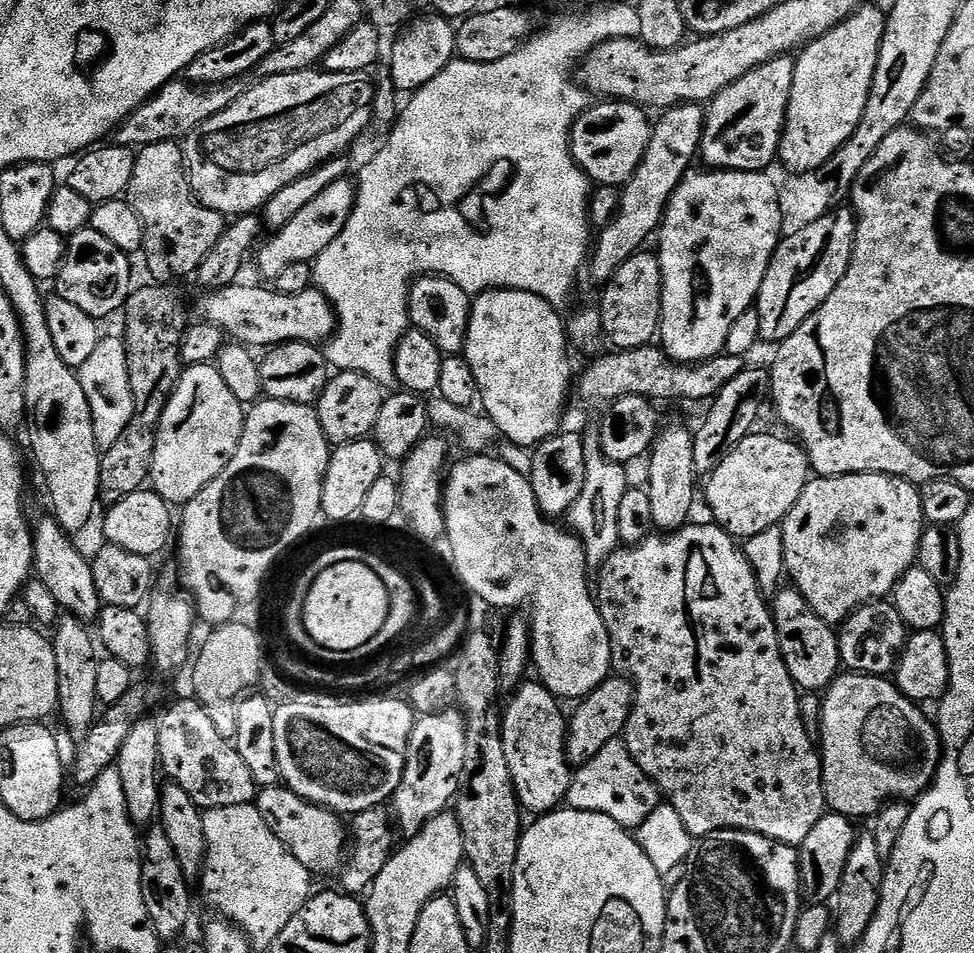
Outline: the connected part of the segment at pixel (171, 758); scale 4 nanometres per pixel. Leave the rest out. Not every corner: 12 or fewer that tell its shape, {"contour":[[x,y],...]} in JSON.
{"contour":[[199,700],[170,705],[163,775],[201,810],[255,801],[258,786]]}

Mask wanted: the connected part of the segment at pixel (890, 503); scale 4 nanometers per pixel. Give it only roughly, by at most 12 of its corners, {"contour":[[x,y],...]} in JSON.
{"contour":[[809,479],[782,527],[787,579],[839,626],[917,563],[920,489]]}

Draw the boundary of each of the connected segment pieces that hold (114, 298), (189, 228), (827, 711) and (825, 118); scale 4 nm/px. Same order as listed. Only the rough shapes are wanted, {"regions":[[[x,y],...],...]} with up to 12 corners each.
{"regions":[[[83,228],[65,243],[56,294],[97,320],[132,291],[129,255]],[[177,141],[139,153],[126,199],[151,279],[191,277],[226,217],[196,199]],[[883,676],[823,693],[824,803],[849,818],[937,779],[940,730]],[[885,9],[795,57],[778,155],[820,172],[868,105]]]}

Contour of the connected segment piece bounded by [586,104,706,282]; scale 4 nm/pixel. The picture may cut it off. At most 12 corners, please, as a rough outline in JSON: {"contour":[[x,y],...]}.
{"contour":[[663,111],[586,272],[607,282],[663,223],[705,111]]}

